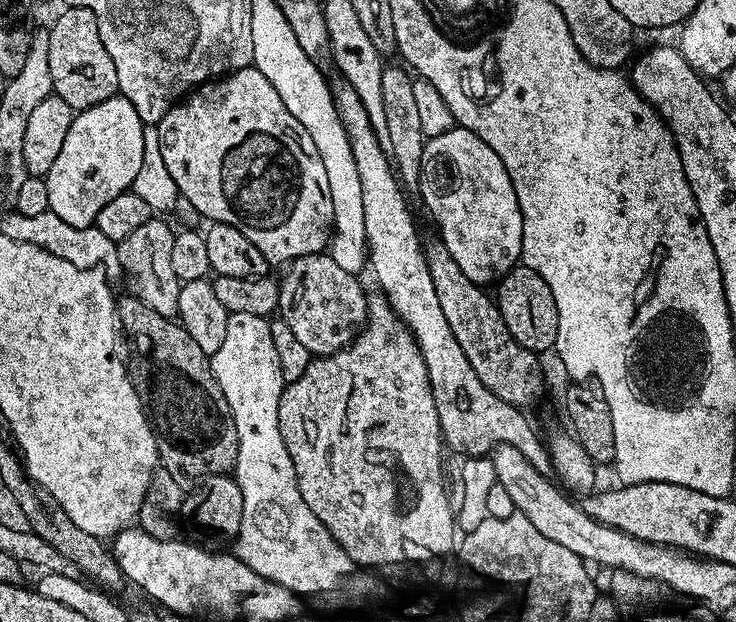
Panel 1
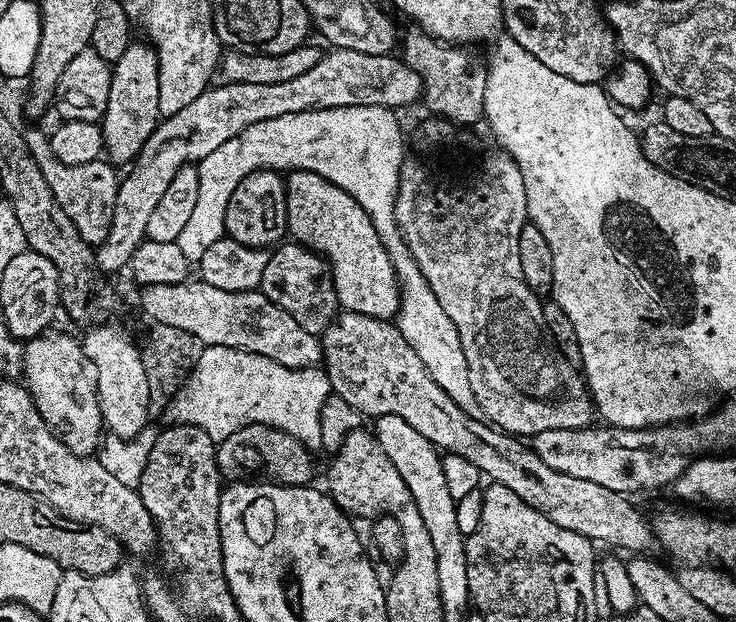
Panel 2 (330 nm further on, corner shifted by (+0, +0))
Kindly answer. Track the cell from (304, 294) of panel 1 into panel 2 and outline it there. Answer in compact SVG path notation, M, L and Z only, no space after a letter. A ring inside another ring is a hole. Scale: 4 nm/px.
M341 311L335 320L332 320L320 336L322 349L322 367L328 374L328 381L335 395L348 402L361 417L375 418L378 416L397 416L406 418L422 438L429 440L441 453L451 454L458 458L466 458L491 483L506 486L506 490L514 490L526 506L538 510L554 526L562 526L562 530L574 530L574 534L582 534L588 540L604 544L613 544L613 549L625 548L628 554L648 554L654 548L654 537L649 519L640 514L631 504L629 497L622 492L606 490L606 486L598 486L598 482L586 482L586 478L573 478L570 474L562 474L562 470L553 470L538 458L533 449L521 437L500 431L499 428L480 418L467 416L430 378L430 370L422 366L422 358L414 354L410 342L402 338L400 329L392 320L370 318L366 314Z

